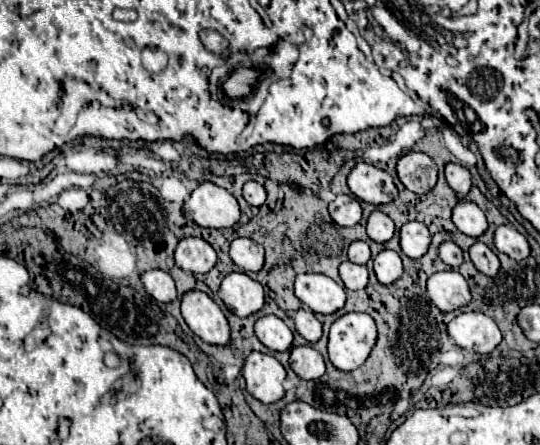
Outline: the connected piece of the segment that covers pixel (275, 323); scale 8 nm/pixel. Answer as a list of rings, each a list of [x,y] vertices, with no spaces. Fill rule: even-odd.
[[[275,315],[261,317],[255,323],[255,335],[271,351],[289,351],[293,345],[293,331]]]

